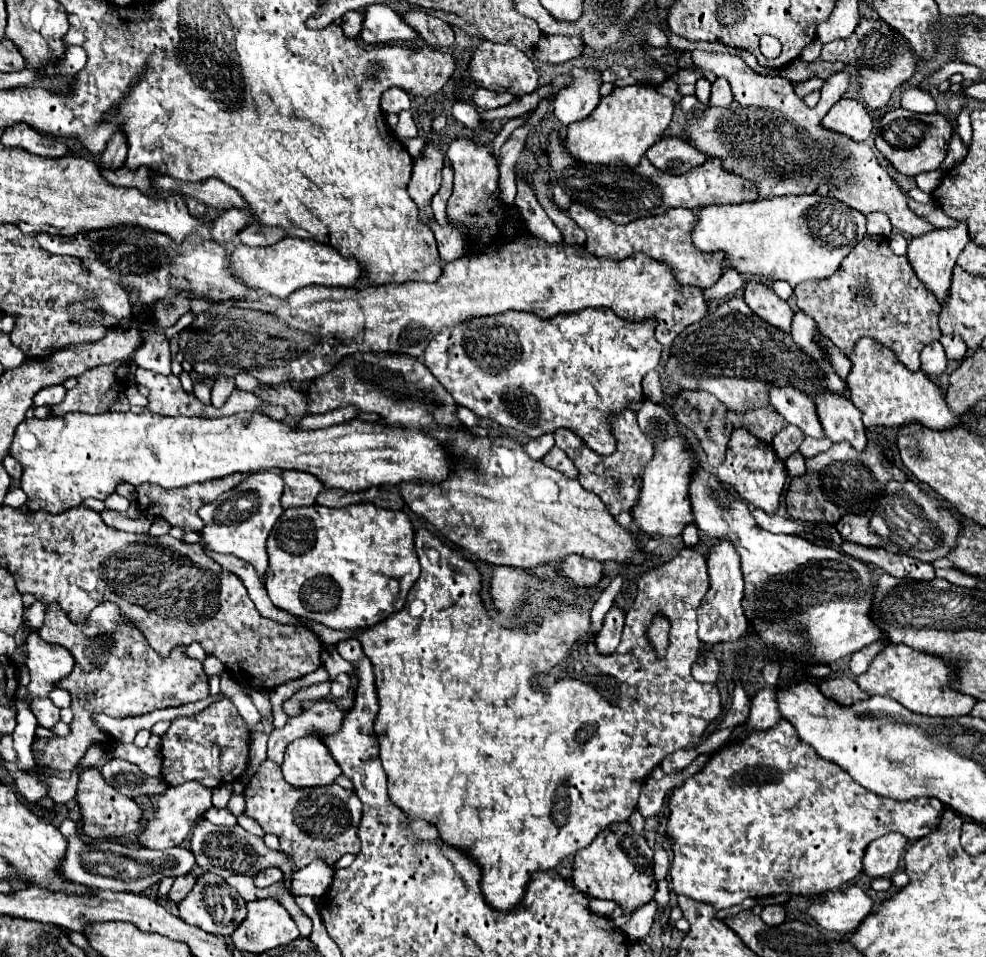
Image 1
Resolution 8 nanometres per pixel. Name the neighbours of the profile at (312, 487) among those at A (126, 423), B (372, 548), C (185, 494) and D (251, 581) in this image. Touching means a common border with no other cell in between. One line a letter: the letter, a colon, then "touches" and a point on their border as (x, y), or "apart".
A: touches (307, 472)
B: touches (300, 506)
C: apart
D: apart

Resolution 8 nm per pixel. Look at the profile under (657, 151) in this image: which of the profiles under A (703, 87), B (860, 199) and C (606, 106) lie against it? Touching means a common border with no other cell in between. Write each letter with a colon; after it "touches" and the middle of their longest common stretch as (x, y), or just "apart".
A: apart
B: touches (696, 147)
C: touches (653, 145)

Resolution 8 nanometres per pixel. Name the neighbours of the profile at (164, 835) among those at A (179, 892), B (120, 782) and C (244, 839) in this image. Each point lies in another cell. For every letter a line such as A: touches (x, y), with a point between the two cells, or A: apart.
A: apart
B: touches (164, 791)
C: touches (193, 826)

